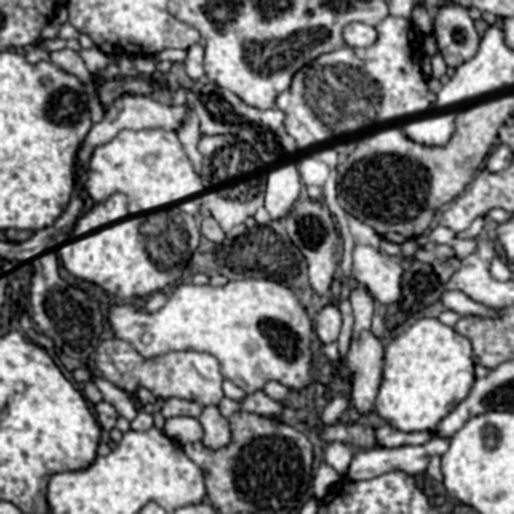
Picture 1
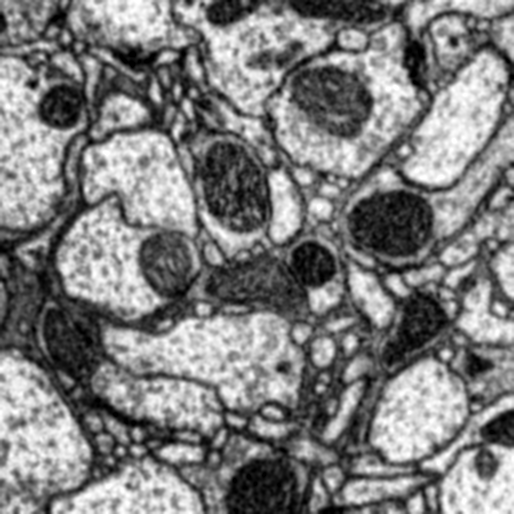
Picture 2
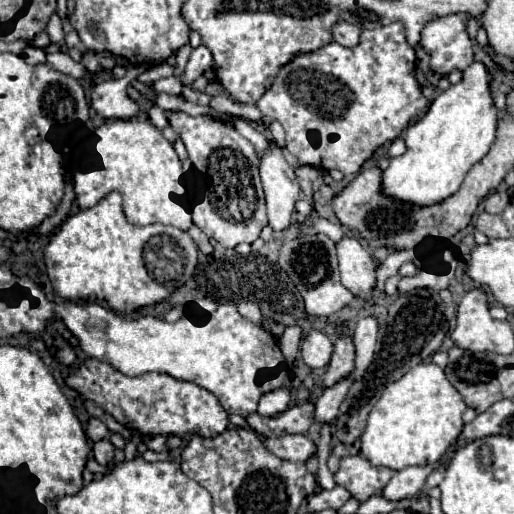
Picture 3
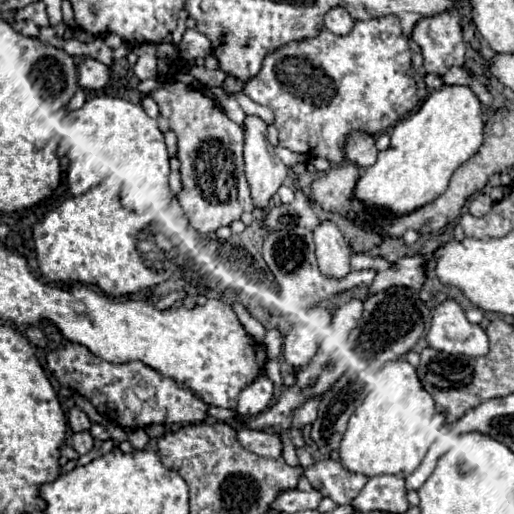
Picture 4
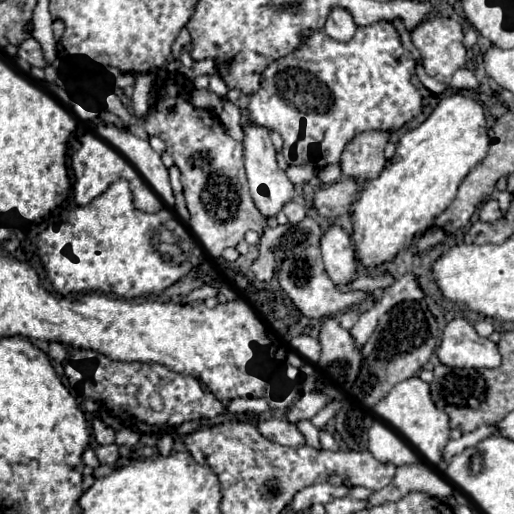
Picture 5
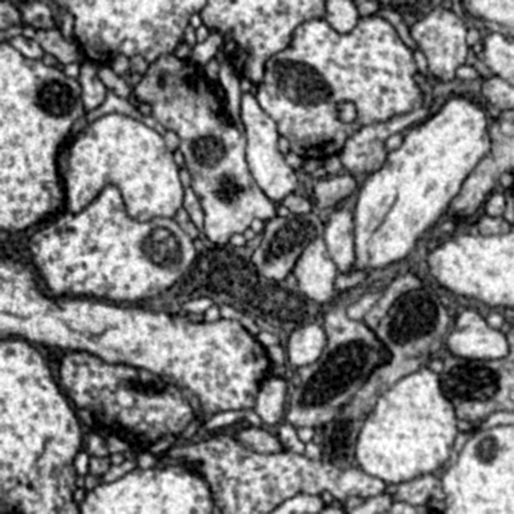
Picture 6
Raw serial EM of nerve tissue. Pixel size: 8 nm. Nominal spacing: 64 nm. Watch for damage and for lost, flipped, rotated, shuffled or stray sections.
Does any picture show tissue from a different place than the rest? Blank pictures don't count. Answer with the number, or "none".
none

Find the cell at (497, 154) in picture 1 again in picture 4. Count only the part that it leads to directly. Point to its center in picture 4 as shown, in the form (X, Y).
(480, 206)

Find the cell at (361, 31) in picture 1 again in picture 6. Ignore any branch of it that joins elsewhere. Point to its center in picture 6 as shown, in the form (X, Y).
(340, 11)

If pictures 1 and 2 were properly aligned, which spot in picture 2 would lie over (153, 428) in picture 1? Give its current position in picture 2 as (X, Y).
(150, 453)

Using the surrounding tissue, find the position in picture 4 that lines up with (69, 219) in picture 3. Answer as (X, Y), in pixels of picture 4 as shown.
(63, 203)

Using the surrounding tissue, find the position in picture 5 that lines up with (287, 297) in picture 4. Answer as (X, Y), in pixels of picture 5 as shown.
(304, 312)

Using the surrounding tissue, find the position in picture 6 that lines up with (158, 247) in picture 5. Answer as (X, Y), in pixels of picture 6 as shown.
(150, 256)

